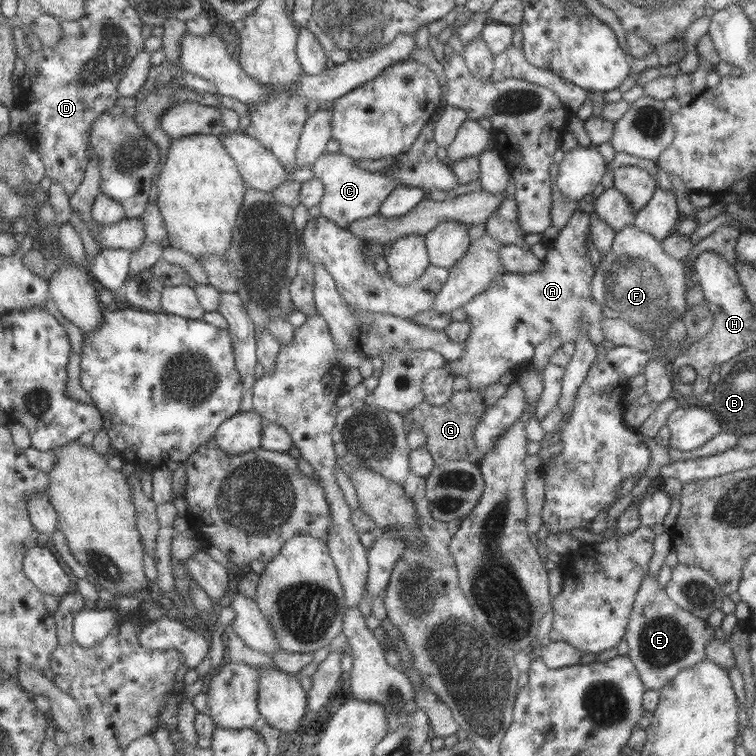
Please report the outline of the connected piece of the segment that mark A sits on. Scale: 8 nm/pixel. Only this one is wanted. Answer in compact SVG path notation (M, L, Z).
M575 209L568 223L558 230L557 237L549 243L539 272L505 272L464 306L466 321L471 327L465 342L467 350L461 358L449 360L449 368L454 376L467 379L470 391L480 394L482 388L493 386L501 374L510 372L511 366L529 362L534 348L550 334L556 334L562 344L573 344L578 334L578 320L584 322L584 334L591 344L599 347L603 342L603 316L590 295L594 267L583 247L589 225L589 215Z

